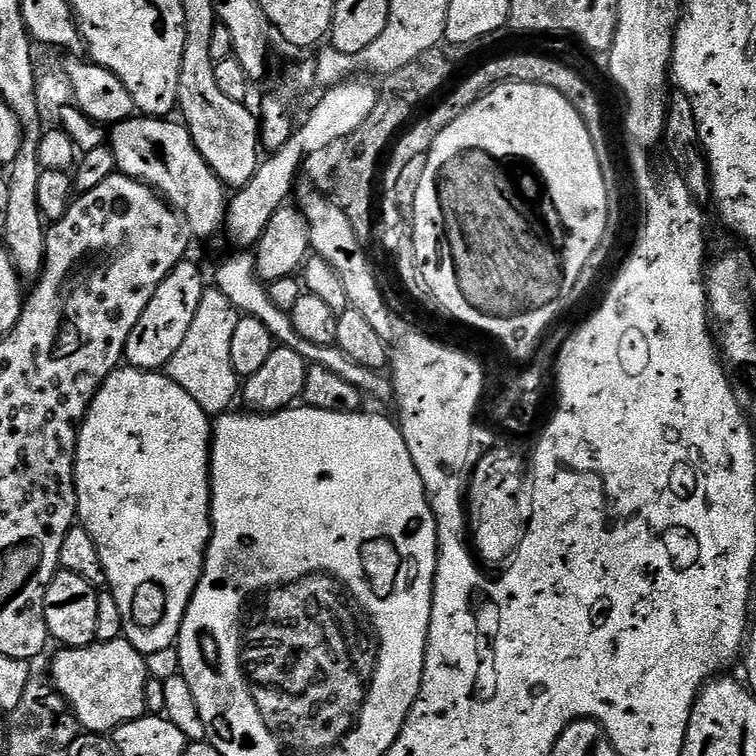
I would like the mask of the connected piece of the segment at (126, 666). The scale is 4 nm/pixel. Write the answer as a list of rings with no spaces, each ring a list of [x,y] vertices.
[[[106,640],[87,648],[64,648],[52,660],[50,679],[72,707],[81,729],[88,734],[111,734],[118,726],[136,720],[146,712],[146,682],[149,680],[145,656],[129,640]]]

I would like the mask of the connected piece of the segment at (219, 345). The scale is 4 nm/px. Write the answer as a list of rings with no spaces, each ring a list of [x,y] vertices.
[[[205,287],[202,302],[198,302],[198,314],[194,314],[194,322],[190,322],[190,331],[182,346],[174,350],[174,358],[170,358],[166,369],[168,377],[182,386],[182,390],[186,390],[186,394],[190,394],[190,398],[212,418],[227,413],[233,407],[231,404],[238,400],[242,388],[241,377],[236,375],[234,362],[230,362],[230,341],[234,339],[240,317],[241,313],[219,288]]]

